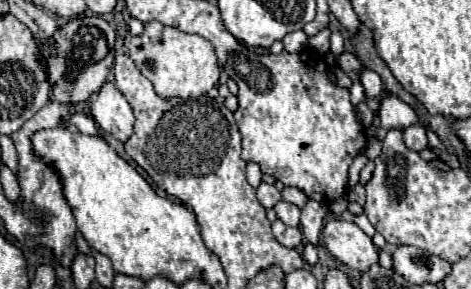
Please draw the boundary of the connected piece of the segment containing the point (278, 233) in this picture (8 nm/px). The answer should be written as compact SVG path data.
M281 220L273 222L273 234L275 238L287 246L287 248L297 248L301 242L303 242L303 234L299 228L291 228L291 226L285 226Z

